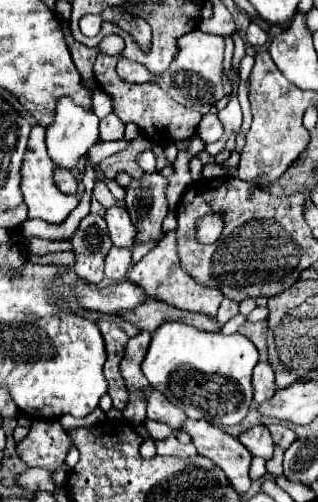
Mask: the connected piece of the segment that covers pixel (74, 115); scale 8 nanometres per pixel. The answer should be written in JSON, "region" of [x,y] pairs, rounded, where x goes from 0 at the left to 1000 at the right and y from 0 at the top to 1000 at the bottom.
{"region":[[[198,193],[179,205],[179,229],[148,257],[148,305],[173,333],[230,337],[248,317],[311,277],[311,237],[274,217]]]}

